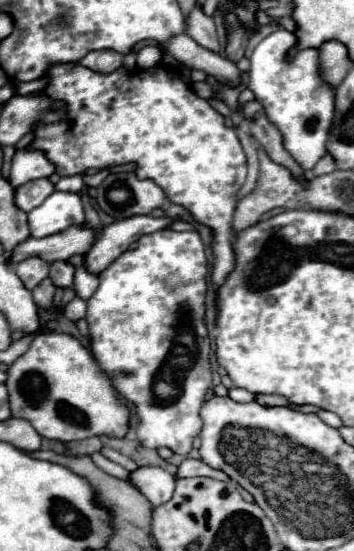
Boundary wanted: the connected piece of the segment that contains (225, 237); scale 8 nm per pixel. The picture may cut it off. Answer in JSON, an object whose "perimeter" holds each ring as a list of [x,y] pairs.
{"perimeter":[[[61,64],[53,66],[47,76],[51,78],[45,94],[51,98],[65,100],[69,104],[69,118],[61,124],[47,124],[35,130],[37,138],[31,148],[39,148],[47,158],[57,166],[59,176],[83,174],[89,168],[109,168],[117,164],[137,162],[137,176],[155,180],[167,198],[175,204],[185,206],[199,224],[211,226],[215,232],[213,252],[215,264],[211,270],[211,280],[215,286],[221,286],[225,278],[235,268],[235,234],[231,230],[231,220],[237,204],[237,192],[247,176],[245,152],[239,144],[239,138],[233,128],[225,126],[225,118],[203,98],[199,98],[189,84],[183,82],[171,70],[163,66],[149,68],[141,74],[129,74],[119,68],[113,74],[97,74],[79,64]]]}

